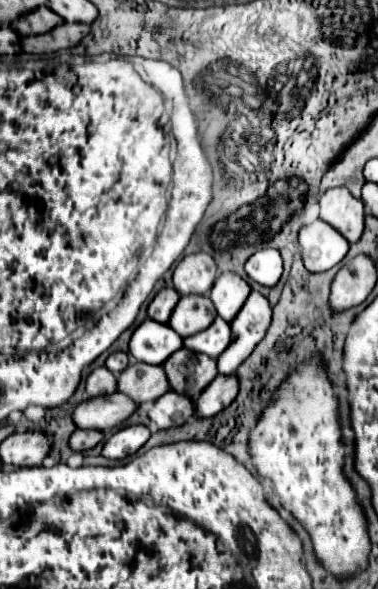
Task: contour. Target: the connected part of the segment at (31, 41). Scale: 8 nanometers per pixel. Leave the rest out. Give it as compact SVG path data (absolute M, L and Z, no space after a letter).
M63 22L63 24L55 26L53 30L45 32L45 34L21 36L21 48L25 52L31 52L31 54L45 54L45 52L67 50L71 46L77 46L87 32L89 32L89 24Z

